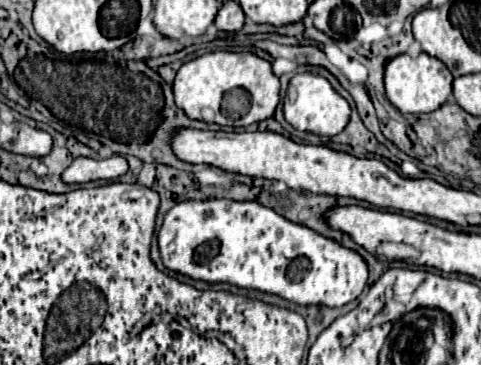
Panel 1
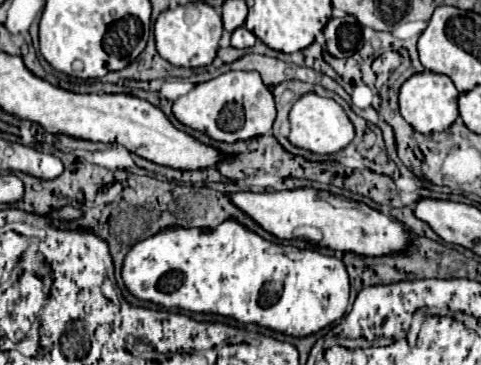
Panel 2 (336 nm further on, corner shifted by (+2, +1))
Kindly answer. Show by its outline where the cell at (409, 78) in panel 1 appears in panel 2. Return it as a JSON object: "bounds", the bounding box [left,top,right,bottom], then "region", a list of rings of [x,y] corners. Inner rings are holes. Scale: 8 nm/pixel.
{"bounds":[400,71,458,133],"region":[[[422,71],[406,79],[400,87],[400,113],[418,133],[434,133],[448,129],[458,117],[458,91],[448,75]]]}

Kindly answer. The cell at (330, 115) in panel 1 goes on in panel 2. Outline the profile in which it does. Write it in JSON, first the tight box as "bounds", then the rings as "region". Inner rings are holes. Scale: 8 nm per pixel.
{"bounds":[290,93,354,155],"region":[[[318,93],[302,95],[294,107],[290,109],[290,143],[302,149],[310,149],[312,153],[326,155],[344,149],[354,139],[354,125],[350,123],[344,109],[330,97],[322,97]]]}

